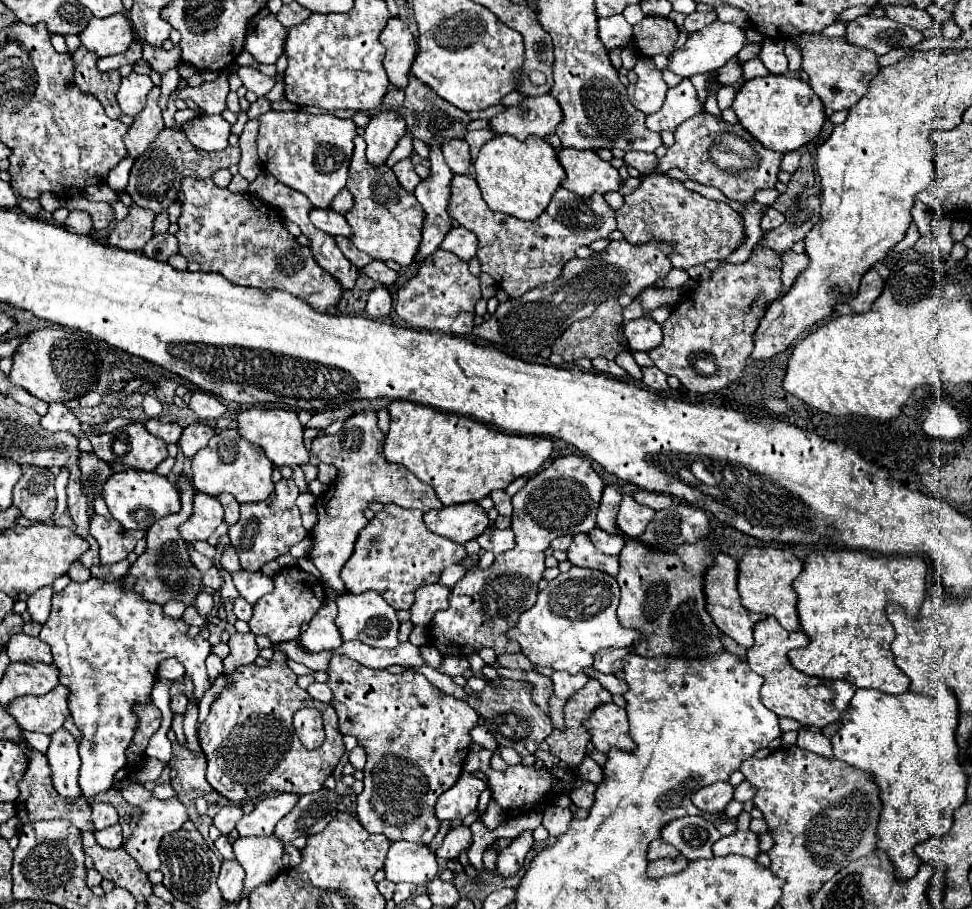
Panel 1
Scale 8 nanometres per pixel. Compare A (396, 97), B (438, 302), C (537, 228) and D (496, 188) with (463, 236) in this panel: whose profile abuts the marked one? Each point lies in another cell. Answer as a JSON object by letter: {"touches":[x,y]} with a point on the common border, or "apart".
{"A":"apart","B":{"touches":[454,254]},"C":{"touches":[474,235]},"D":"apart"}

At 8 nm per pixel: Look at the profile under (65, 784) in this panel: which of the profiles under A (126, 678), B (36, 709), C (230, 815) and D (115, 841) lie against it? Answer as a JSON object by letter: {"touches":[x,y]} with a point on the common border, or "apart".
{"A":{"touches":[78,770]},"B":{"touches":[56,730]},"C":"apart","D":"apart"}

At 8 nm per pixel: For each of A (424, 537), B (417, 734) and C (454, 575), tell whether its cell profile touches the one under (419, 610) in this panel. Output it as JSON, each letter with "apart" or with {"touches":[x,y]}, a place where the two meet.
{"A":{"touches":[419,588]},"B":"apart","C":{"touches":[444,584]}}

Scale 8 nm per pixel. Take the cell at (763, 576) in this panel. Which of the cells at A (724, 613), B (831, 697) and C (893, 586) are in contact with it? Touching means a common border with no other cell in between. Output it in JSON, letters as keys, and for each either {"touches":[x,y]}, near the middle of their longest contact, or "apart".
{"A":{"touches":[740,598]},"B":{"touches":[781,625]},"C":{"touches":[796,596]}}

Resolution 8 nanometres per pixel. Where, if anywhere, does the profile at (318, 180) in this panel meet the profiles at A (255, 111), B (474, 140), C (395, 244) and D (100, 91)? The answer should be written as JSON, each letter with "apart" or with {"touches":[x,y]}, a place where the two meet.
{"A":{"touches":[263,113]},"B":"apart","C":{"touches":[350,160]},"D":"apart"}

